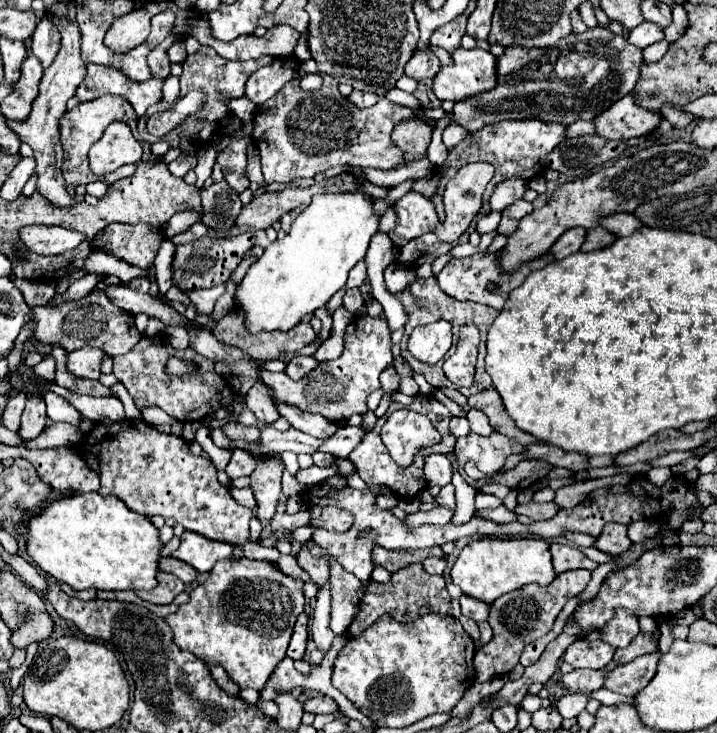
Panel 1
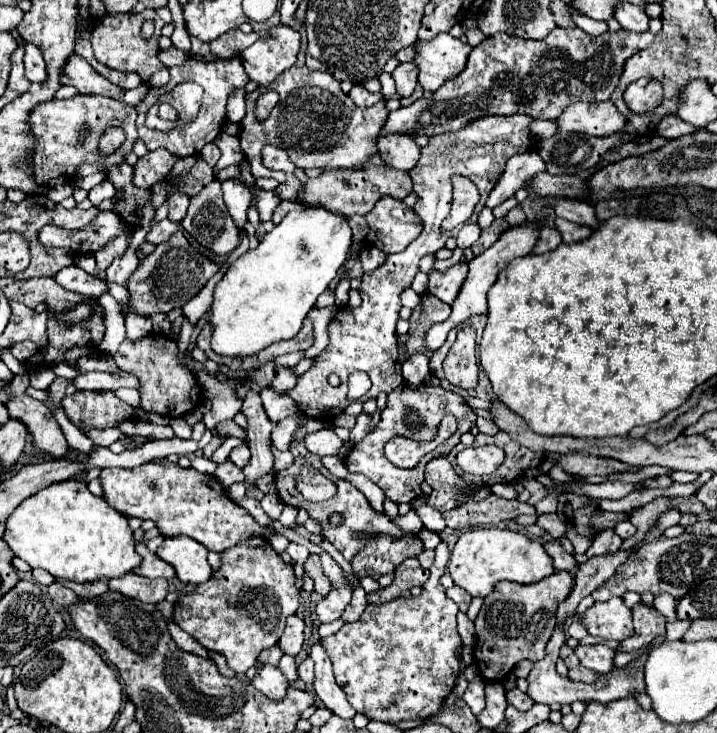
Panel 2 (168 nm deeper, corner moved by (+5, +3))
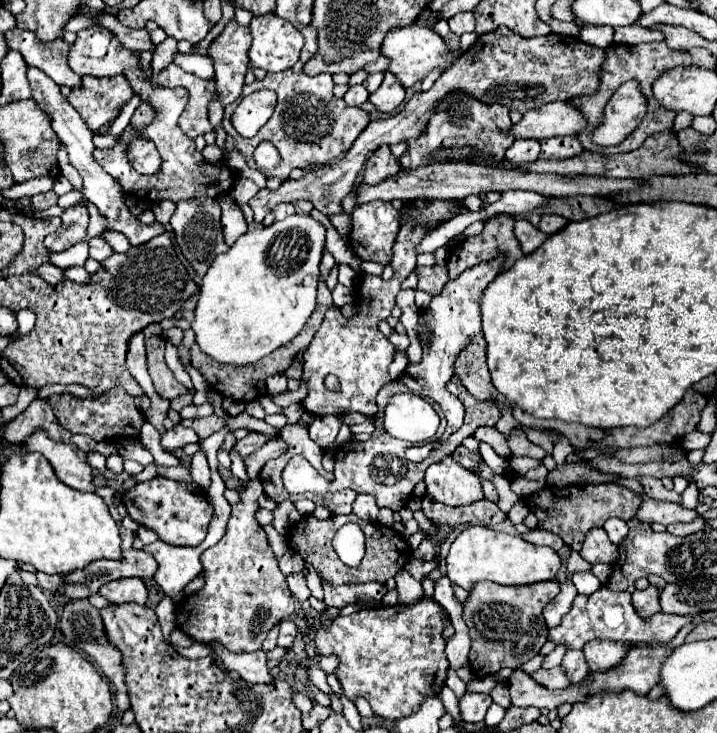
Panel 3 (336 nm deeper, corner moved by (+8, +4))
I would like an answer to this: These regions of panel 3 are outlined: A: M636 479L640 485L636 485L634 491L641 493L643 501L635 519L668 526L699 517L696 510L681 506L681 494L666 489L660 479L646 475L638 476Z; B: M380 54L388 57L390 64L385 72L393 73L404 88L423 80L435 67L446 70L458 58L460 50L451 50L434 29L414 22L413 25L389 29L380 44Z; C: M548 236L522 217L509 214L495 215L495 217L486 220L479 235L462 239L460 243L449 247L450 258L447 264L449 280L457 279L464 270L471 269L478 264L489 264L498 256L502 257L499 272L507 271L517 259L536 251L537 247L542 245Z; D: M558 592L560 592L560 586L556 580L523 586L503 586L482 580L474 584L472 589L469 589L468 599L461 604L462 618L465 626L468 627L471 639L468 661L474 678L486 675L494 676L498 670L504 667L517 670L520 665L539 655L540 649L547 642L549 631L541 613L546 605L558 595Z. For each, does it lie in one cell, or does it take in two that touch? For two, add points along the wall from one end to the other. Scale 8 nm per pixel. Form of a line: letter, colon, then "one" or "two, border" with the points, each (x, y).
A: two, border (640, 485), (642, 491), (655, 500), (679, 503)
B: one
C: two, border (516, 216), (512, 231), (524, 254)
D: one

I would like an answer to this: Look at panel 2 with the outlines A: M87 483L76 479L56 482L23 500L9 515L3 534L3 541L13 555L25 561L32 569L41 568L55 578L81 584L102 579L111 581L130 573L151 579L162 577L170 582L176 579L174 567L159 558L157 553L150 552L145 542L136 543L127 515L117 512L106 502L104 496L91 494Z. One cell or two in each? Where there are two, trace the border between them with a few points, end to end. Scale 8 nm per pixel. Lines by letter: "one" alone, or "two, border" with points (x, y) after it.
A: two, border (136, 543), (135, 549), (141, 560), (134, 569), (134, 572)

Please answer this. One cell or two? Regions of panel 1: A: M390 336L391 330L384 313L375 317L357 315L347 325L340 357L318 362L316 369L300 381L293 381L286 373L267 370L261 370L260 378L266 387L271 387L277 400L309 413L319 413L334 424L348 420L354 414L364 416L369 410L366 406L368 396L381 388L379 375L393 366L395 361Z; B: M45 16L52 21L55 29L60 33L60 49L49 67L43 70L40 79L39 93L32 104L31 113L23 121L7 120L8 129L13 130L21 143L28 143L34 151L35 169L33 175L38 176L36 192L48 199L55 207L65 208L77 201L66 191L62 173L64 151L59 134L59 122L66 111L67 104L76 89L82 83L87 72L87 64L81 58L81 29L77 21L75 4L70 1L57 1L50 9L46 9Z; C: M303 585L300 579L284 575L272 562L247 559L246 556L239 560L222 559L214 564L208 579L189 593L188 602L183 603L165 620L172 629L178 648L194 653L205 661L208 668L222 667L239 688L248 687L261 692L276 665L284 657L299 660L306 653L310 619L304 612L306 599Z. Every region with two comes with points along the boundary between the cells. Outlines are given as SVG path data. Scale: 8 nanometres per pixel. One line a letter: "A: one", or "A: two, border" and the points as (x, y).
A: one
B: one
C: two, border (303, 612), (296, 618), (293, 625), (291, 637), (287, 644), (286, 655)

